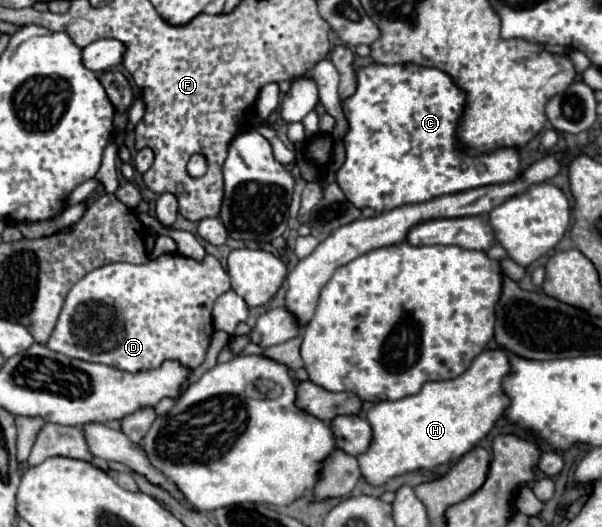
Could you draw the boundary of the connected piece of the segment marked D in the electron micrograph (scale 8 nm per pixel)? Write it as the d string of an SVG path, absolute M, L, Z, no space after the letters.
M163 253L155 259L151 259L149 263L145 265L133 265L133 263L111 263L111 265L103 265L99 269L93 269L91 273L87 273L81 281L77 281L67 299L65 299L65 305L63 305L63 311L57 319L57 325L49 337L49 343L47 347L51 351L57 351L57 353L63 353L67 355L69 359L81 359L81 361L89 361L89 363L103 363L103 365L111 365L115 369L121 369L121 371L127 371L127 373L135 373L135 371L145 371L145 369L155 369L155 367L161 367L163 361L167 359L175 359L179 361L183 367L187 369L195 369L203 363L203 347L205 347L205 353L207 353L207 347L211 343L211 335L213 335L213 323L211 323L211 309L213 309L213 303L219 295L223 295L225 291L231 289L231 283L229 283L229 275L227 271L221 267L221 263L213 257L213 255L205 255L203 261L195 261L191 257L183 257L179 253Z

